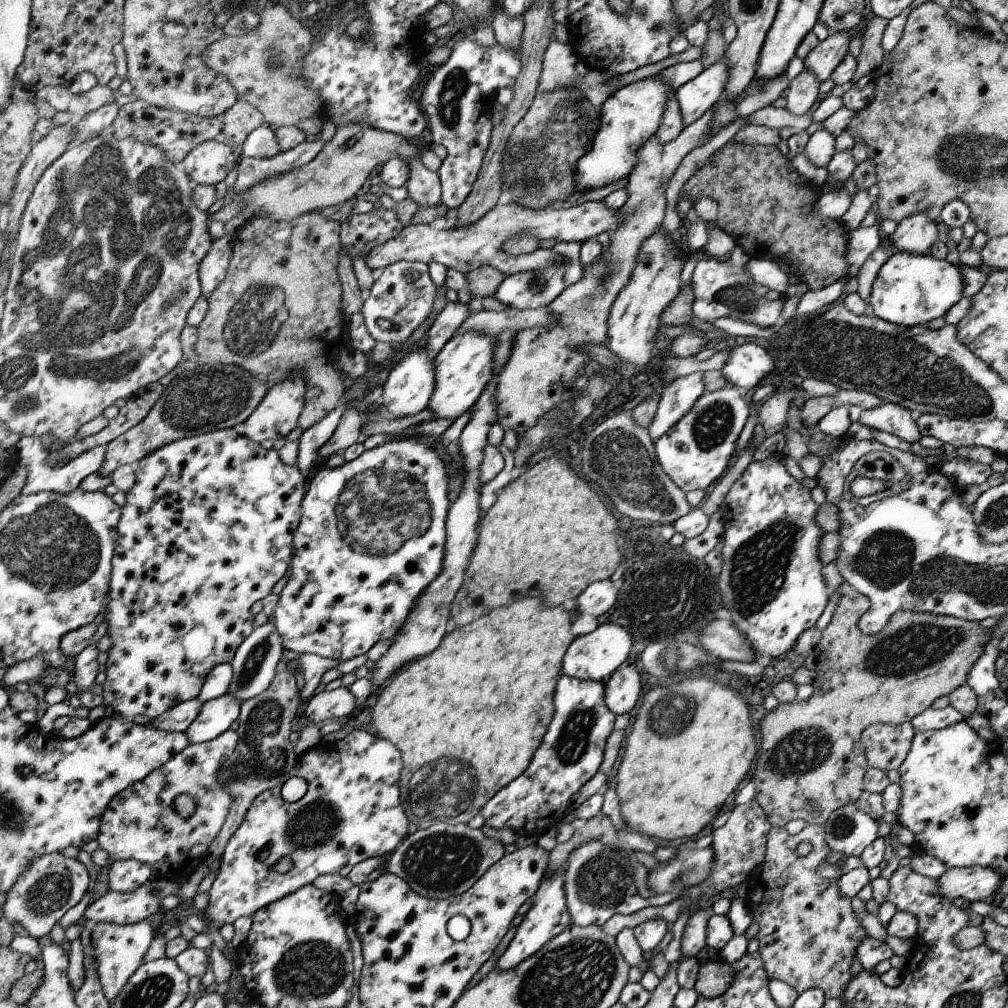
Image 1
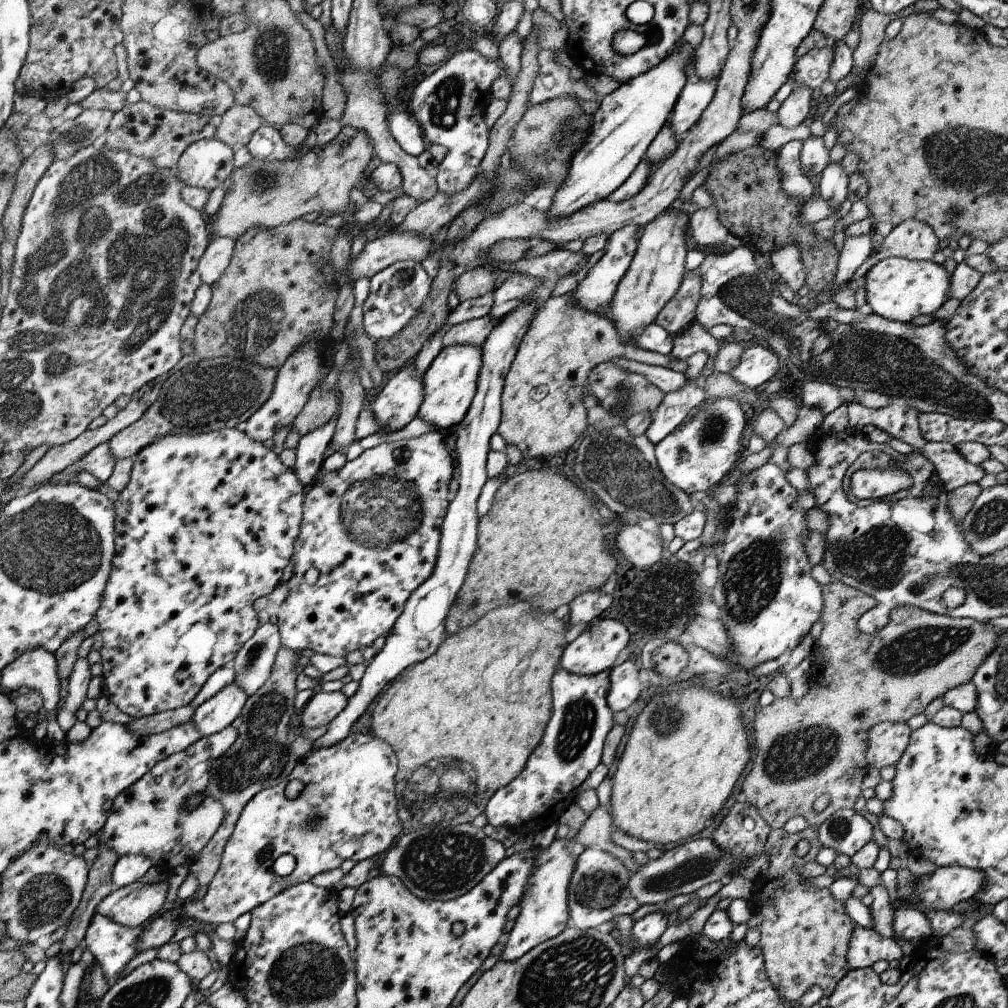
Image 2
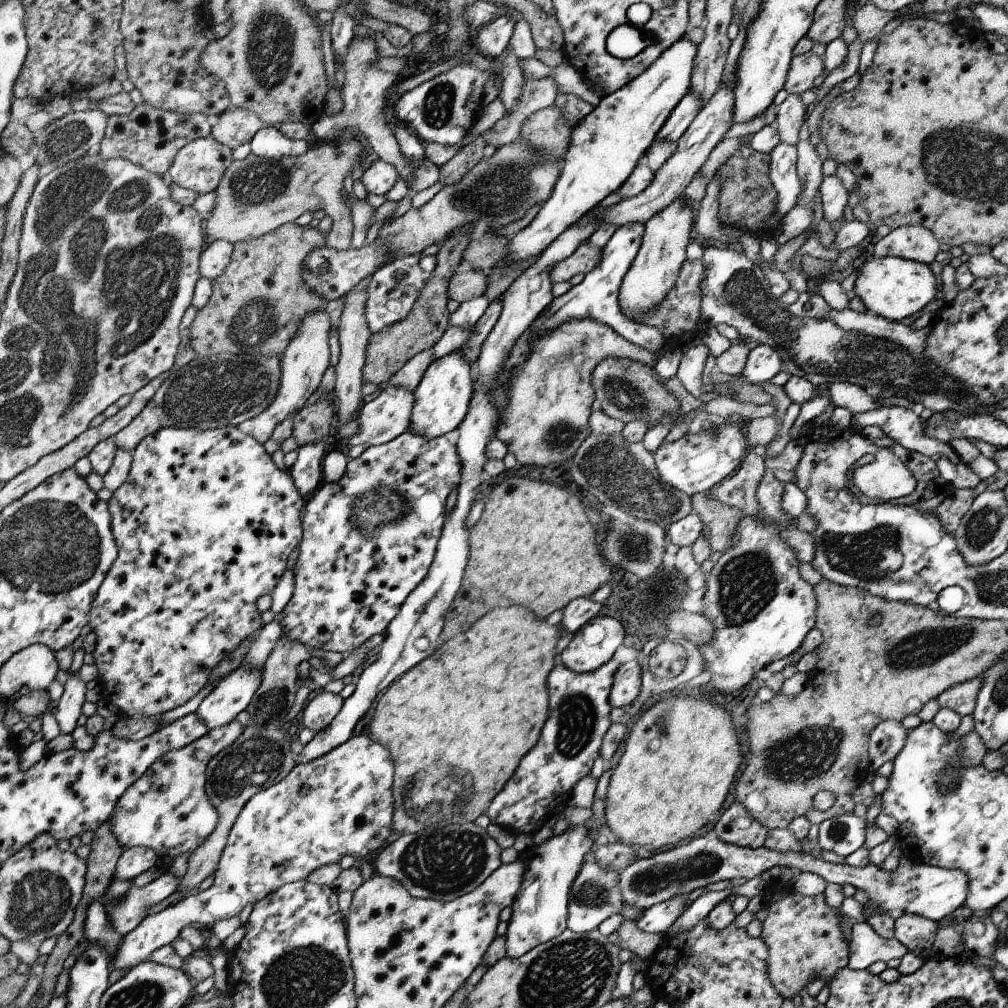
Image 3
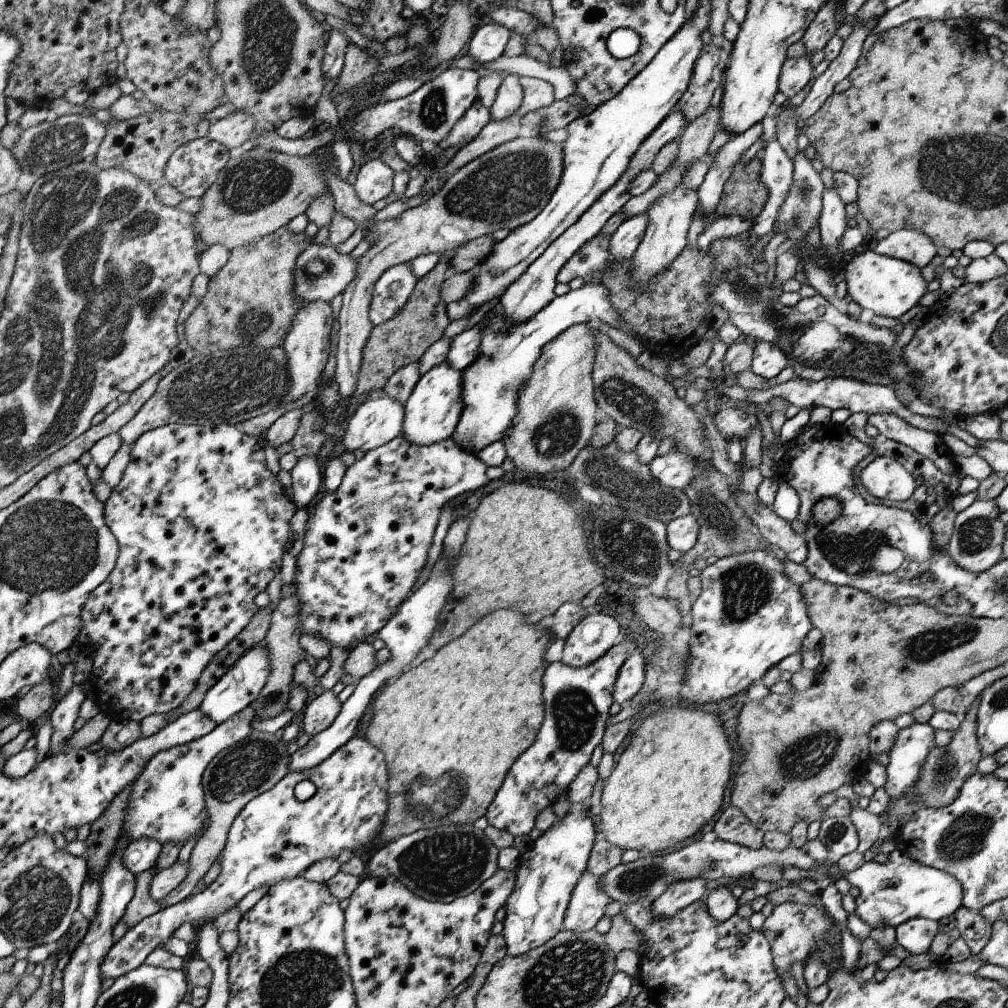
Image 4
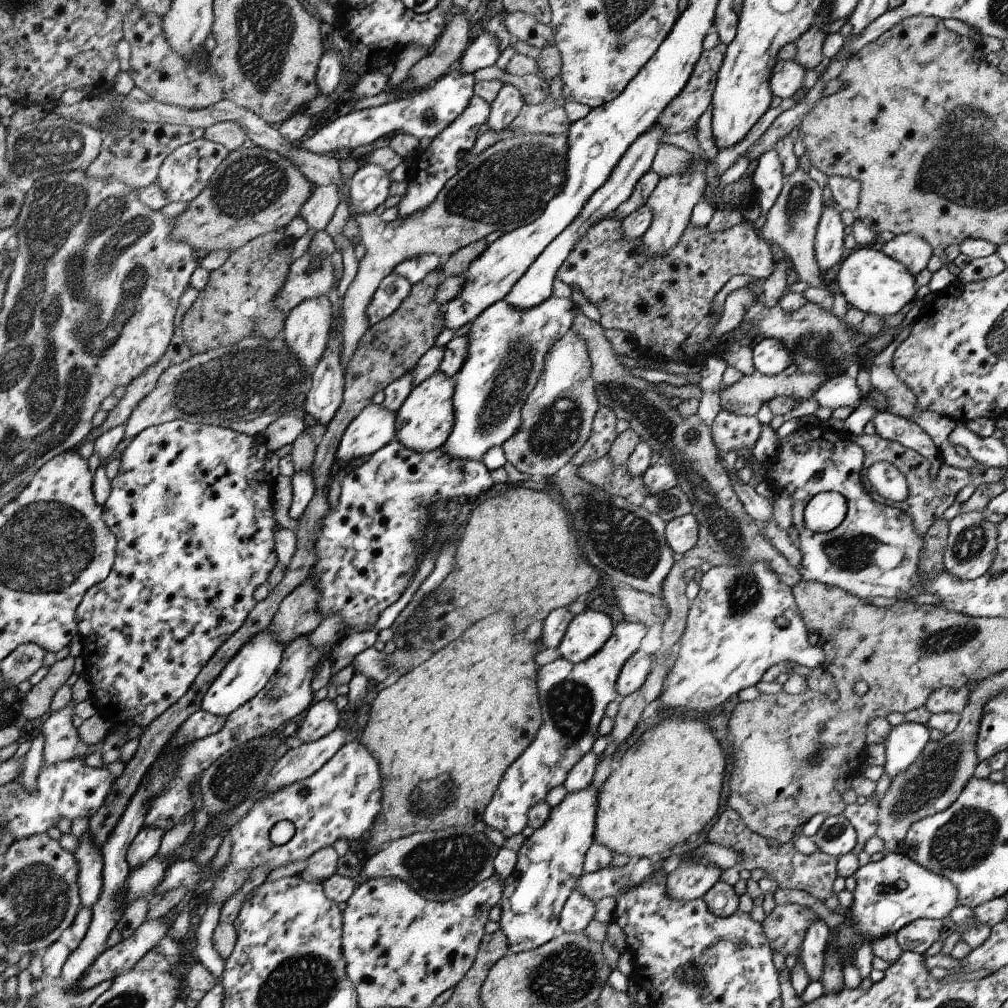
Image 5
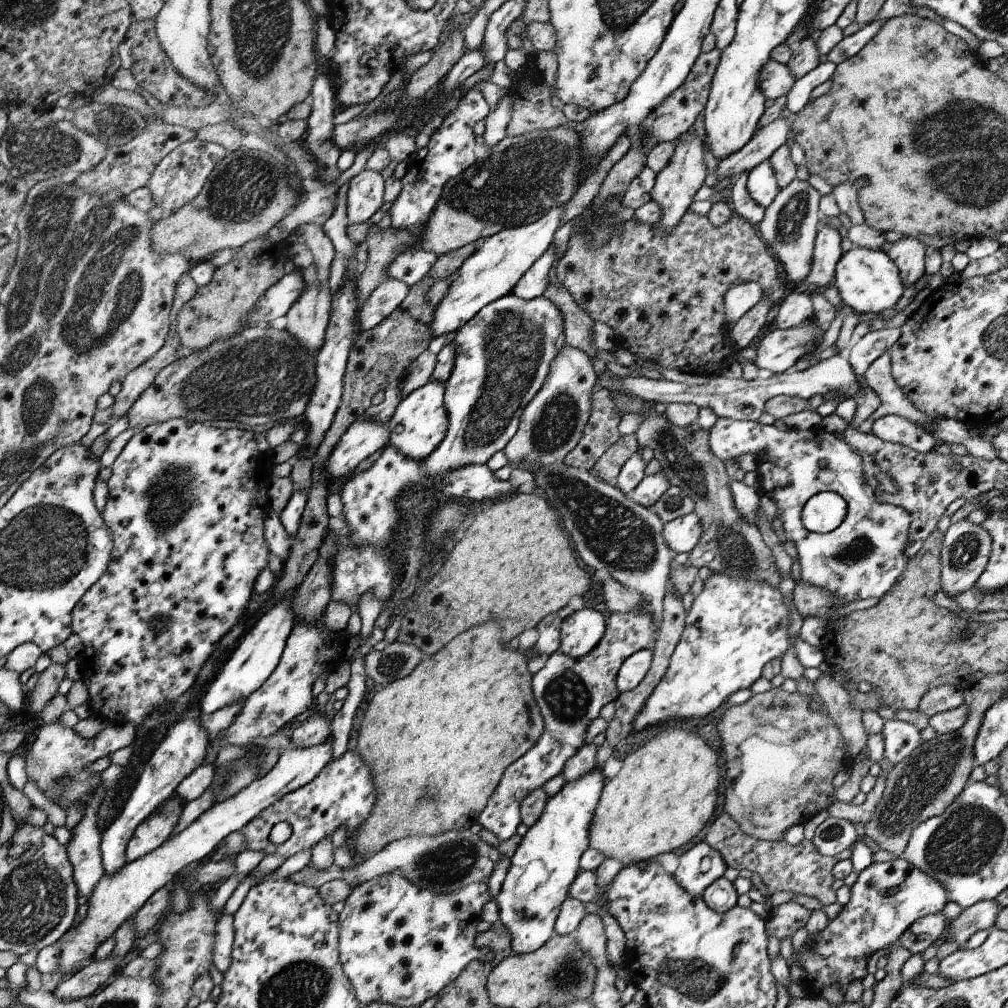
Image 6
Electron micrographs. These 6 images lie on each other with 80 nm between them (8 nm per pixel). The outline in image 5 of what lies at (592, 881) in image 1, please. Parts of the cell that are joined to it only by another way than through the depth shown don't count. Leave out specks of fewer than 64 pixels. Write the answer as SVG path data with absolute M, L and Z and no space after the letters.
M576 890L569 897L565 910L561 914L560 931L563 933L582 933L594 919L596 902L582 896Z

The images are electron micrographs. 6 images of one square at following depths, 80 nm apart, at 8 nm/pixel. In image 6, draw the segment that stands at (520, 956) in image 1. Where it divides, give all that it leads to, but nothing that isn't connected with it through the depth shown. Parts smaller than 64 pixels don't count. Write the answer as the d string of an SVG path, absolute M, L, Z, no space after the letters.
M596 769L574 782L567 782L556 796L548 798L541 819L532 828L528 828L512 856L510 870L496 902L499 920L513 936L516 955L538 951L555 935L554 927L562 904L568 899L570 888L580 875L581 857L590 848L590 828L605 785L604 774Z

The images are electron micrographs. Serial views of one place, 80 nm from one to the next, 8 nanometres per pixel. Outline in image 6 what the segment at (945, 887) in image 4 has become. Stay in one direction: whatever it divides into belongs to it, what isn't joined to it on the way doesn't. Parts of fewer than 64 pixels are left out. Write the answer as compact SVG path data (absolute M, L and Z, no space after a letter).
M902 856L888 862L873 862L860 872L851 888L852 897L842 912L830 920L820 934L807 940L798 956L793 956L808 974L804 989L812 990L814 997L821 996L828 986L847 990L852 980L862 981L870 972L873 955L897 943L916 920L930 914L943 914L944 906L950 902L948 890L938 880L924 874Z

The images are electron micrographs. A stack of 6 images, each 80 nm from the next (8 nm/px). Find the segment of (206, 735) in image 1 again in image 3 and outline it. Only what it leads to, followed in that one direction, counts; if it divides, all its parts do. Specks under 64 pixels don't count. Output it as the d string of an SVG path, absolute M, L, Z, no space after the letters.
M242 664L236 668L234 672L228 674L200 704L196 710L196 716L206 724L208 730L214 728L226 727L228 724L233 723L237 719L238 714L246 711L246 708L253 703L253 697L256 695L258 688L261 687L263 672L254 672L254 668L248 668L248 664Z

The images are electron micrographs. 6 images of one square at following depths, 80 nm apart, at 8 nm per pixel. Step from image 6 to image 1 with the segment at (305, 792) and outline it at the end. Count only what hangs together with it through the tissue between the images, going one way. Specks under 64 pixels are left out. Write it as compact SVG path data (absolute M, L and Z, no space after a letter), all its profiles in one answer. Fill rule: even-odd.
M355 729L341 740L321 740L307 753L299 755L288 778L304 778L309 786L307 793L295 803L288 803L281 797L281 786L276 785L252 801L238 830L226 843L217 877L208 892L208 906L199 914L210 923L233 924L240 916L252 916L275 900L312 885L319 876L339 873L346 864L354 866L369 858L392 854L408 834L399 782L402 761L399 748L391 741ZM284 856L292 859L293 868L288 873L279 874L274 866Z

